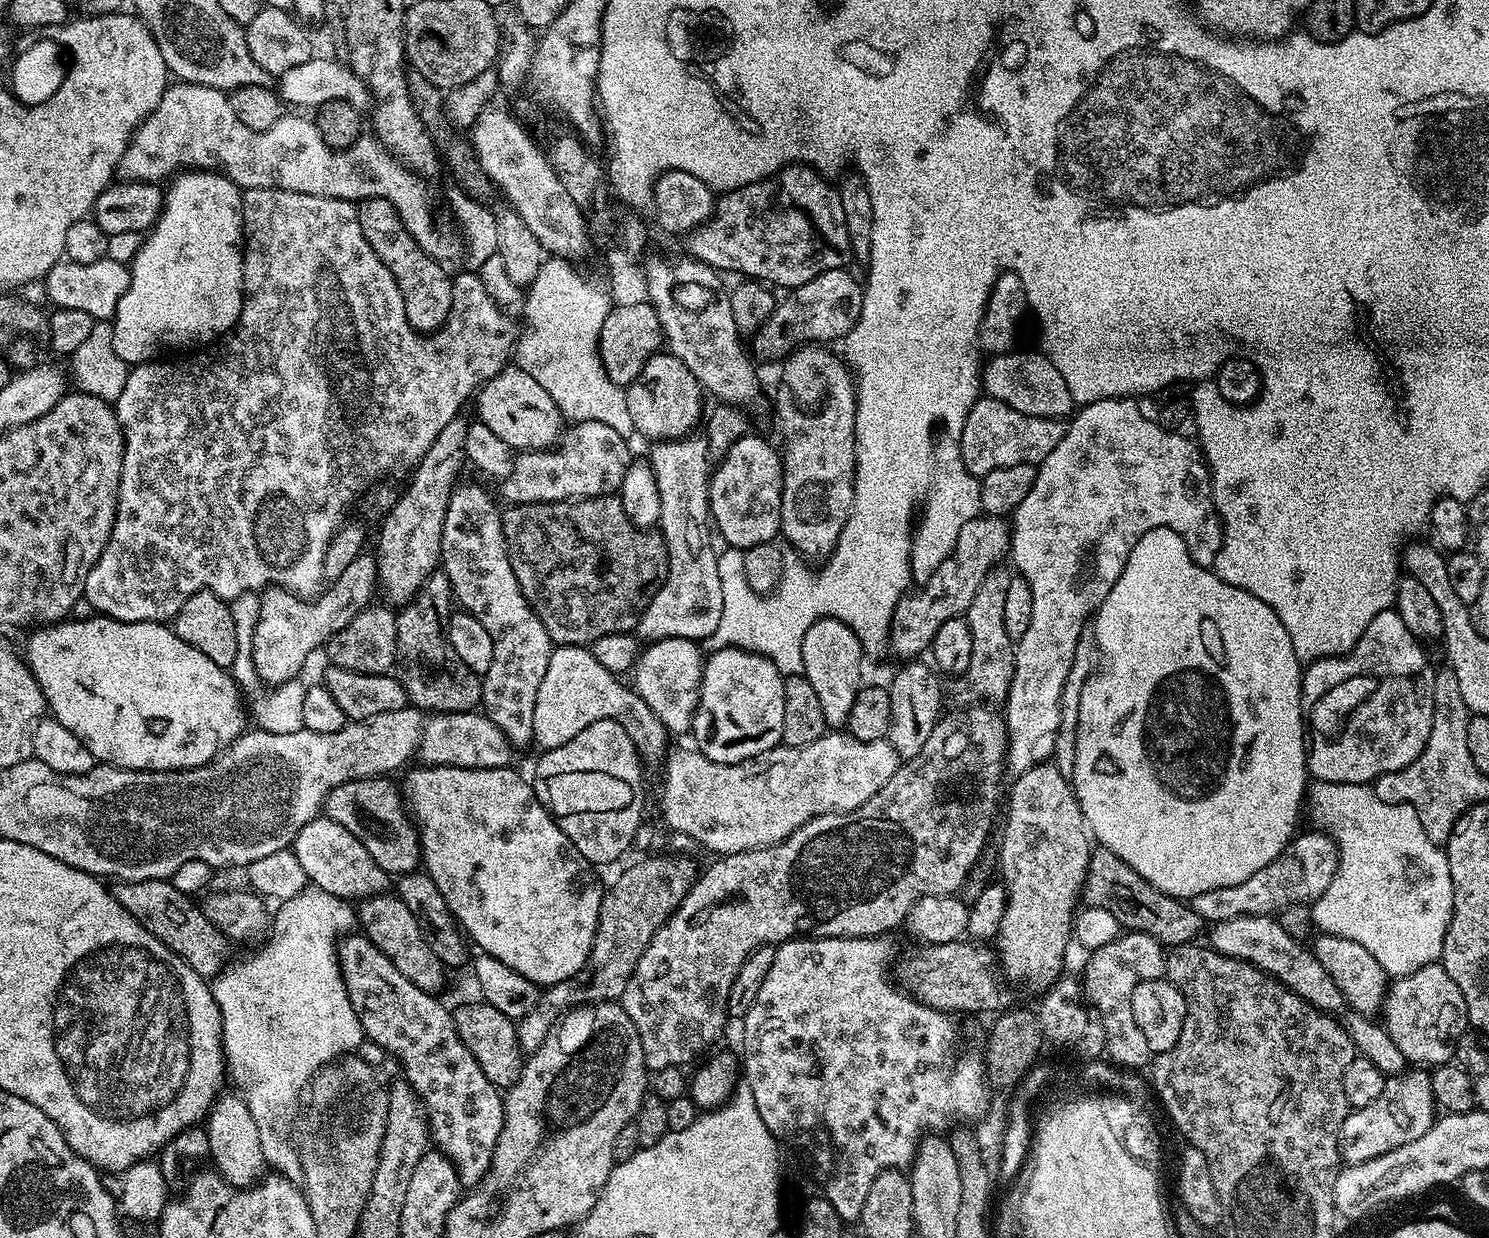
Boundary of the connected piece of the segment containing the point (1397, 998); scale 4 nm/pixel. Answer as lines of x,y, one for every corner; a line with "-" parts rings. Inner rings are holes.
1440,962
1422,966
1408,976
1401,976
1389,983
1388,993
1384,995
1382,1023
1384,1029
1390,1034
1390,1038
1394,1038
1394,1046
1402,1050
1405,1061
1412,1066
1435,1066
1449,1063
1457,1051
1460,1037
1465,1035
1470,1028
1466,998
1462,998
1462,990
1458,990
1458,982
1454,982
1454,978
1446,974
1444,965

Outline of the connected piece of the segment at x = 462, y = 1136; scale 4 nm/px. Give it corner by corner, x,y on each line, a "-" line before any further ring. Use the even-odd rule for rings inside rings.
345,935
339,941
338,955
348,997
354,1006
354,1014
358,1014
358,1022
362,1022
365,1037
376,1042
385,1053
392,1055
393,1052
404,1063
403,1079
407,1080
424,1103
431,1141
439,1151
450,1157
461,1185
466,1188
476,1187
492,1165
493,1150
496,1149
504,1125
504,1098
501,1091
492,1084
474,1054
463,1044
455,1028
453,1013
448,1008
444,1009
433,993
414,986
406,974
398,974
398,966
394,966
394,962
390,962
382,950
375,948
367,936

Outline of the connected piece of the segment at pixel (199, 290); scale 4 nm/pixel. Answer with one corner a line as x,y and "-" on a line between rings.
184,170
179,173
171,181
172,185
167,185
164,194
164,209
160,211
160,216
156,220
156,223
152,225
150,231
143,237
143,244
138,249
137,254
130,263
130,275
126,281
126,287
124,293
120,296
120,301
116,304
116,310
114,313
114,319
111,321
112,337
114,338
114,354
118,354
118,358
122,358
122,362
126,362
129,366
135,366
137,364
147,364
155,361
159,352
172,352
175,348
192,348
188,350
196,350
199,344
211,345
213,342
219,341
225,334
231,332
232,327
236,325
237,320
240,318
240,311
244,305
244,293
246,288
246,277
244,274
244,254
242,251
242,189
240,189
234,181
228,176
222,175
220,172
213,172
211,170

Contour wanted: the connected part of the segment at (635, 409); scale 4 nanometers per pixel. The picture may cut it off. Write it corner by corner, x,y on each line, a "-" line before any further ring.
661,350
649,358
641,373
627,386
625,396
635,431
649,436
652,442
679,440
681,436
689,435
699,420
701,423
706,412
704,389
694,374
682,366
679,358
667,350

